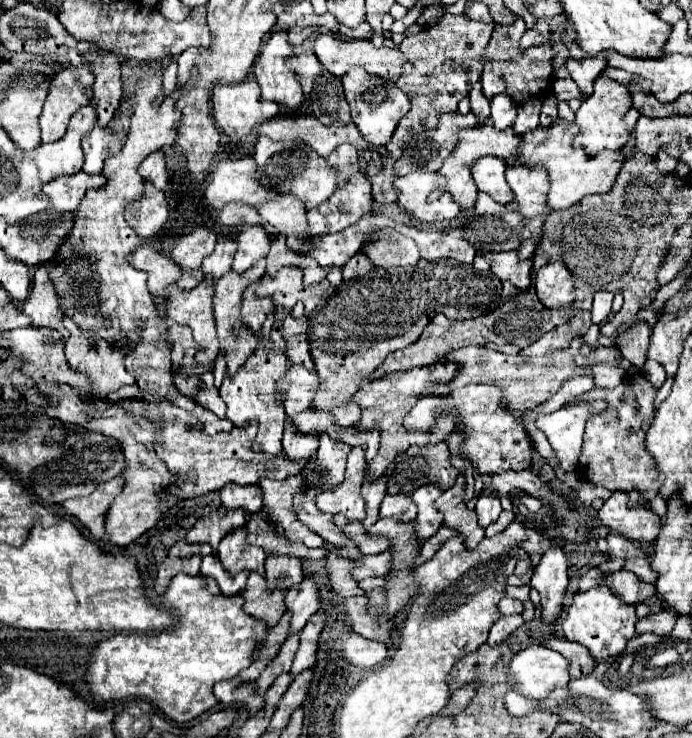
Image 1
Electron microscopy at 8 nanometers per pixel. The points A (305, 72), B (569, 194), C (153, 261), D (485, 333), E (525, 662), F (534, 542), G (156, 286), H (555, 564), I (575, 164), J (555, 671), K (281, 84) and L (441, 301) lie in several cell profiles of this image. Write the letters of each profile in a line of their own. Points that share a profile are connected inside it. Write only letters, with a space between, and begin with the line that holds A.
A
B I
C G
D
E J
F
H
K
L

